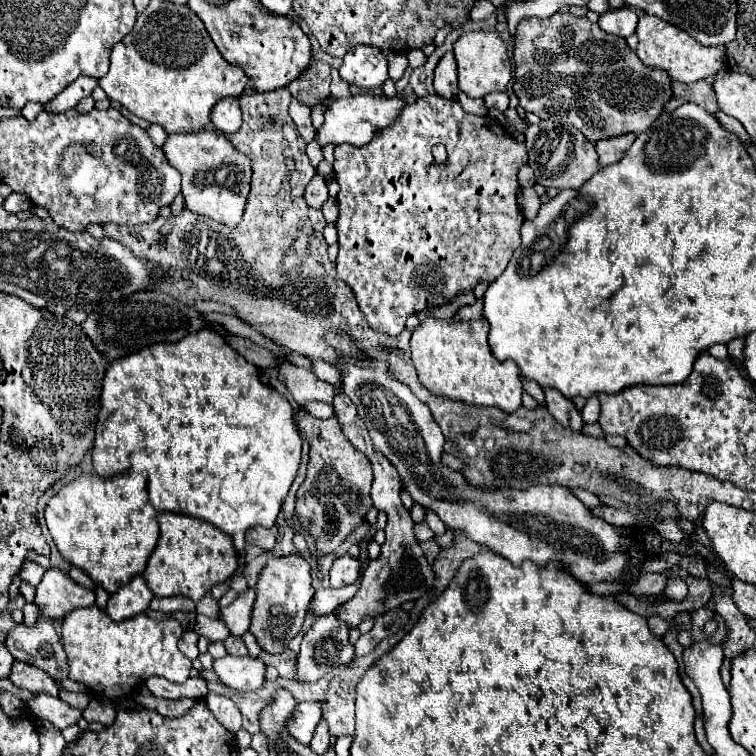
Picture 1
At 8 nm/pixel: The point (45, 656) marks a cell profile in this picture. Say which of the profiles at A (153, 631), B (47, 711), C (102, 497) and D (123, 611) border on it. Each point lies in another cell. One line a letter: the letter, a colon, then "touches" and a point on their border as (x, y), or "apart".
A: touches (66, 656)
B: apart
C: apart
D: apart

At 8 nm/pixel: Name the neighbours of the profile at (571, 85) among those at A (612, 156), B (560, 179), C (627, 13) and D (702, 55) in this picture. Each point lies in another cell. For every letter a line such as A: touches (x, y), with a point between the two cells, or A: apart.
A: touches (615, 136)
B: touches (572, 126)
C: touches (610, 33)
D: touches (653, 67)

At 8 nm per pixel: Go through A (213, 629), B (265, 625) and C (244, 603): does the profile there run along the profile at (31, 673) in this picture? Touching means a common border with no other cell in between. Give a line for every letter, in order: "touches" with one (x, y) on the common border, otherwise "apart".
A: apart
B: apart
C: apart

